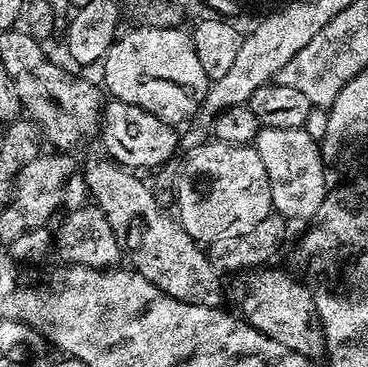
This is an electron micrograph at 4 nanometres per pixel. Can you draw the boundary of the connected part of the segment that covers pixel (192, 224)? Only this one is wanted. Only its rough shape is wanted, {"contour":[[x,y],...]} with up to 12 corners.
{"contour":[[208,142],[175,180],[189,237],[209,246],[272,215],[255,147]]}

